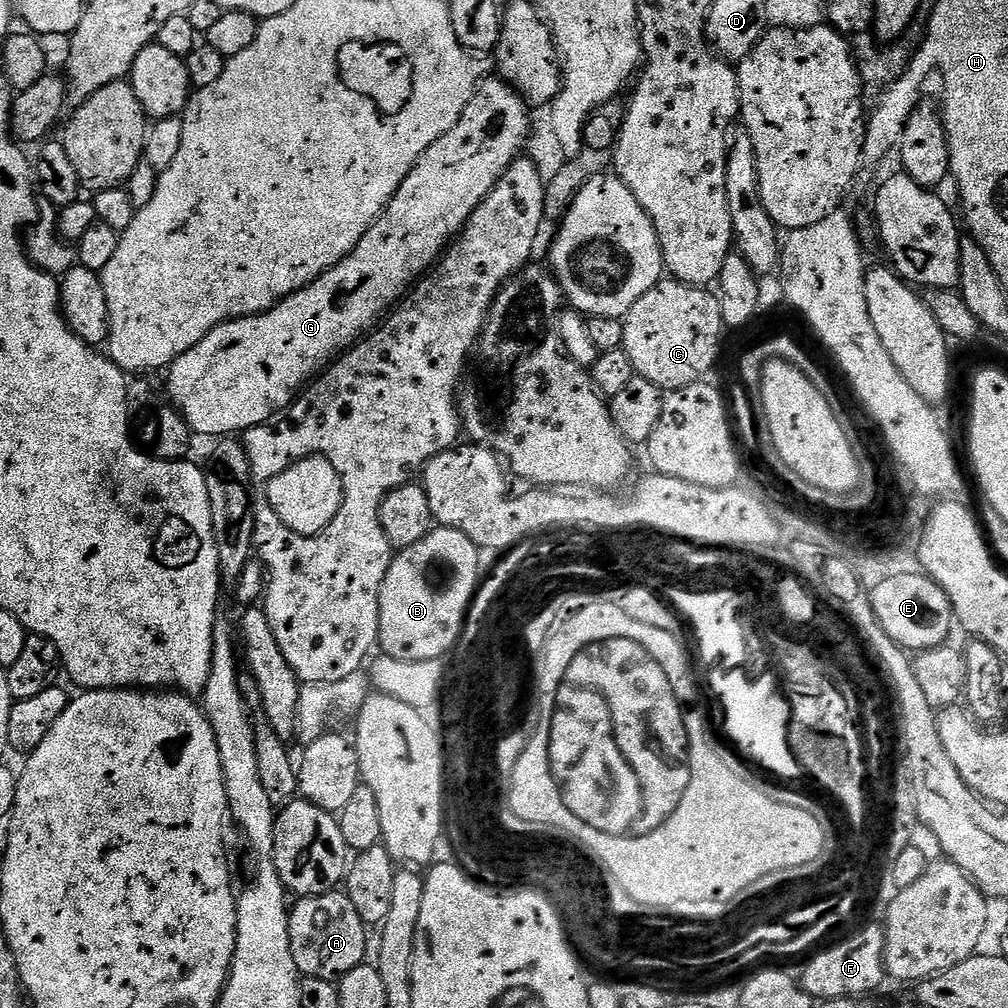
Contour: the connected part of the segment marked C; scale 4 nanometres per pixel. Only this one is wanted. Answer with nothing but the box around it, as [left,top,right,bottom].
[623,278,726,393]

